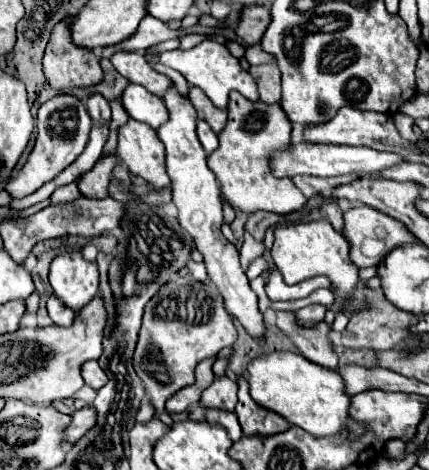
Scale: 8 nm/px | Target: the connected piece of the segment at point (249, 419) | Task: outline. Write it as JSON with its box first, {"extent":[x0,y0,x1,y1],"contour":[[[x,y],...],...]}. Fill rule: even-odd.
{"extent":[235,377,289,435],"contour":[[[237,377],[237,385],[239,385],[239,403],[235,407],[235,413],[243,427],[243,435],[275,435],[289,427],[289,423],[285,423],[281,415],[265,407],[259,407],[251,399],[245,377]]]}

